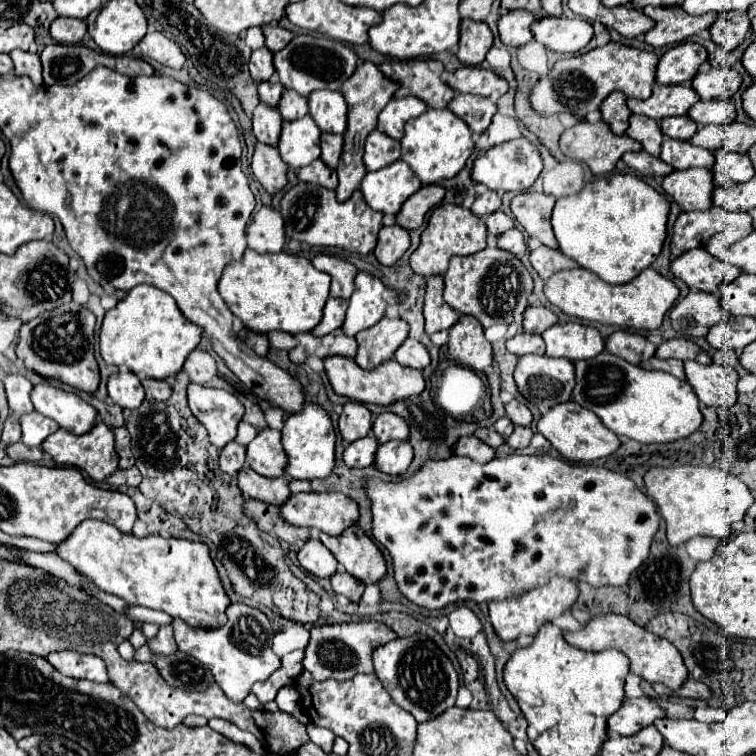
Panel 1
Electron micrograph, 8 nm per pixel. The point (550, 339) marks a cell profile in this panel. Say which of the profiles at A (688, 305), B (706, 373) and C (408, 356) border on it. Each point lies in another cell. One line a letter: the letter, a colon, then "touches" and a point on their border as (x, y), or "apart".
A: apart
B: apart
C: apart

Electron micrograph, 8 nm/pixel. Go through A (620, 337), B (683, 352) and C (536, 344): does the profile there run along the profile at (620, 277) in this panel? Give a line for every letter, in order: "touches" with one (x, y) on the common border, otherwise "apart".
A: apart
B: apart
C: apart

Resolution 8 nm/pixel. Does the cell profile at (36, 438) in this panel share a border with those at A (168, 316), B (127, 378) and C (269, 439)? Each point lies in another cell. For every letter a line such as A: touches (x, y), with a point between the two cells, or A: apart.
A: apart
B: apart
C: apart

